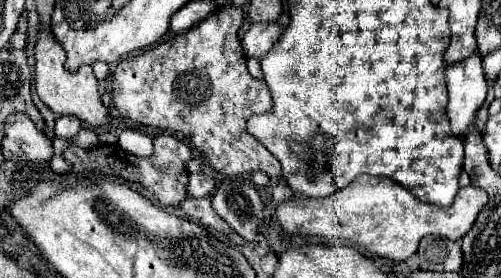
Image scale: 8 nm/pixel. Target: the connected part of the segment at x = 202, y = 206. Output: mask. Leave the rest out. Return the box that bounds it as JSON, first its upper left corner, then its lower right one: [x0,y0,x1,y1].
[180,197,232,233]

